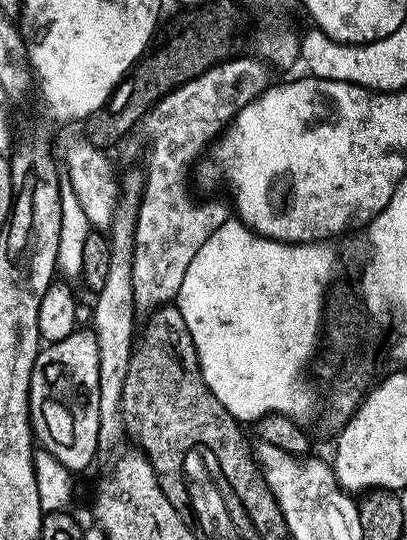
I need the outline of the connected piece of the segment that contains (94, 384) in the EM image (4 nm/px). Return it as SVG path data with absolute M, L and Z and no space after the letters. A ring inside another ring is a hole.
M75 330L67 338L54 340L42 347L35 358L35 370L31 370L31 388L29 390L29 421L33 427L36 443L46 452L68 468L70 473L77 474L98 455L97 439L99 438L99 346L96 334L92 330Z

